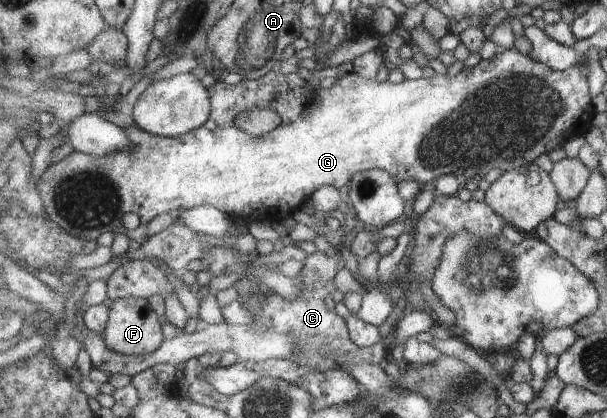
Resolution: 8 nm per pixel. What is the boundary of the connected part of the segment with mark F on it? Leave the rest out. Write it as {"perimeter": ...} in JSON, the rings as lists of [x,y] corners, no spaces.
{"perimeter":[[[121,298],[112,303],[110,309],[110,321],[105,329],[105,344],[114,353],[123,356],[147,356],[158,351],[164,344],[163,329],[159,315],[152,309],[150,301],[144,298]]]}

